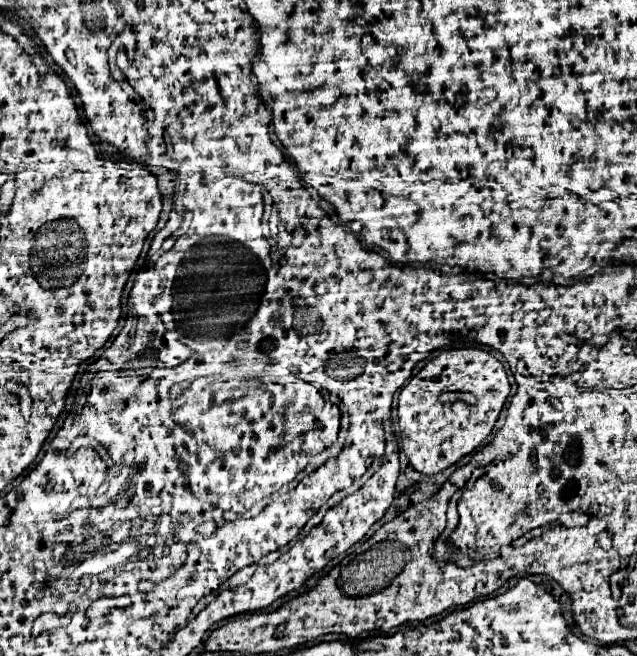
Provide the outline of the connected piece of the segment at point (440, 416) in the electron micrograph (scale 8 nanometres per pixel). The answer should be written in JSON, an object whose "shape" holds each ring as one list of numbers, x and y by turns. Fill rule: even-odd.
{"shape":[[482,348,442,350,436,358,432,358,416,376,408,380,408,384,402,388,398,396,402,448,414,470,432,476,456,464,466,454,474,452,492,432,500,416,500,410,506,404,508,394,510,394,510,382,504,366,490,352]]}

